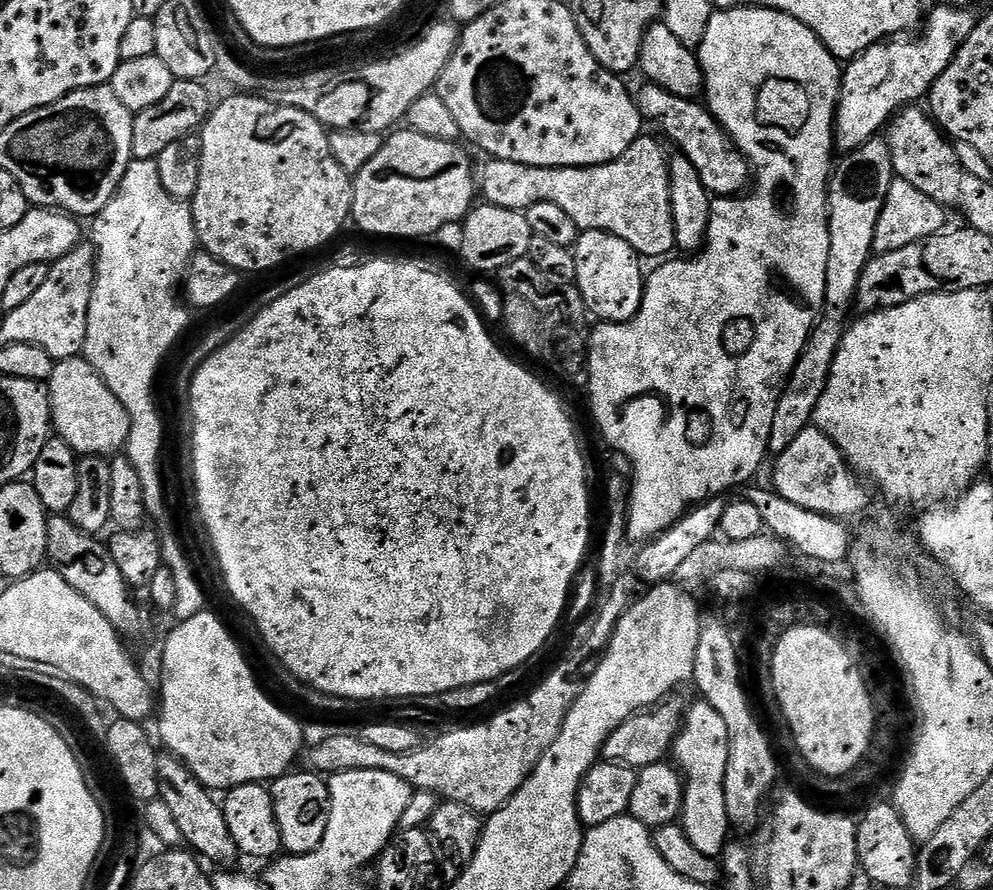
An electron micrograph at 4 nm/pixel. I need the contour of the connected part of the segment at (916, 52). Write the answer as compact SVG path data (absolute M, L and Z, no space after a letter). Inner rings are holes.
M944 4L929 16L927 13L920 40L893 38L870 46L862 55L847 61L840 81L840 103L836 105L835 147L844 154L858 150L858 146L877 139L876 131L880 127L881 131L901 108L923 101L942 70L956 57L960 45L970 38L977 19L977 13L968 8Z

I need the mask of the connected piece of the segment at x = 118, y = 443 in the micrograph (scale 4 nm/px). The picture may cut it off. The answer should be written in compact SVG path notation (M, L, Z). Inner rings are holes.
M83 358L57 363L46 382L48 397L52 399L52 426L55 435L76 451L77 457L102 456L111 458L127 445L130 418L118 398L106 386L94 366Z

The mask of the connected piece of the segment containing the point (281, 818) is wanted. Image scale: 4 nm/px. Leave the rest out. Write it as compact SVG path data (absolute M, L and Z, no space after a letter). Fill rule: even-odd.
M293 770L271 781L274 814L278 818L280 847L289 856L310 854L322 842L330 814L330 790L323 775L311 770Z

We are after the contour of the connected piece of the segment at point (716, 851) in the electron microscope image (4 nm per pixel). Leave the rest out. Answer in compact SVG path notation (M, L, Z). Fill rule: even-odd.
M711 710L703 711L687 713L680 734L676 737L674 757L676 756L675 763L686 781L687 795L696 796L696 800L685 799L682 809L682 827L686 838L695 848L702 850L702 854L719 857L730 840L724 793L726 762L730 758L730 738L722 717Z

